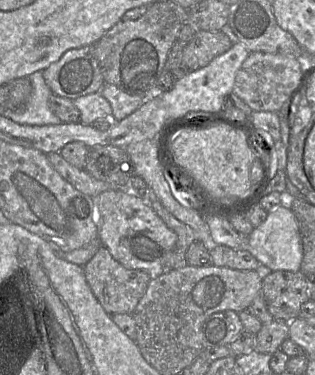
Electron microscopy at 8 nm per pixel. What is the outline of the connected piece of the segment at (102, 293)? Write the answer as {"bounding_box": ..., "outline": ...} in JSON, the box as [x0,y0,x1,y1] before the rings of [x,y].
{"bounding_box":[84,246,153,315],"outline":[[[101,246],[84,266],[84,273],[93,294],[109,315],[119,313],[132,315],[153,277],[146,271],[124,267],[104,246]]]}

